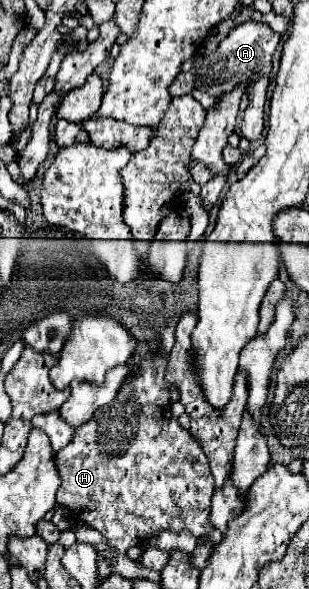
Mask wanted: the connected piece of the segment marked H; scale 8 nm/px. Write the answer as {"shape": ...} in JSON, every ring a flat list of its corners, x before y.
{"shape":[[162,347,148,351,138,373,122,383,114,401,98,409,88,423,76,429,72,441,56,453,56,465,62,479,56,497,58,505,74,513,78,521,100,531,106,543,118,553,126,553,130,547,140,545,144,539,166,529,174,533,190,531,196,537,208,535,214,529,208,519,214,477,198,441,194,441,170,413,170,383,164,379,166,357,168,355,162,355]]}

